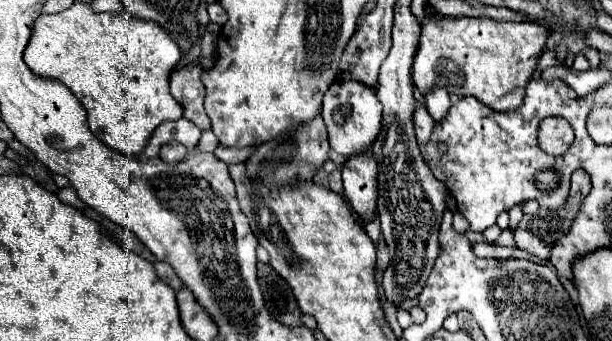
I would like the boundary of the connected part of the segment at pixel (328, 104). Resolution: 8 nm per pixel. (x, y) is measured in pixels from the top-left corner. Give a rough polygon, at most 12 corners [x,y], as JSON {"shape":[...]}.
{"shape":[[335,82],[321,114],[331,150],[367,152],[381,132],[375,90]]}

